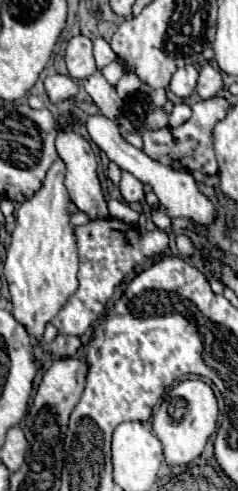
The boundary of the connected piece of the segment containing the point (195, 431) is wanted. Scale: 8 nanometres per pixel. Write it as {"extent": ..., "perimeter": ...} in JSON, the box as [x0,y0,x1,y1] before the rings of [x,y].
{"extent":[151,378,219,466],"perimeter":[[[199,378],[185,380],[185,382],[179,382],[175,388],[171,388],[165,394],[163,404],[159,406],[159,410],[151,422],[155,436],[163,444],[165,462],[169,466],[187,466],[195,458],[199,458],[209,436],[217,430],[217,416],[219,416],[217,398],[215,398],[211,386],[207,386],[203,380],[199,380]]]}

